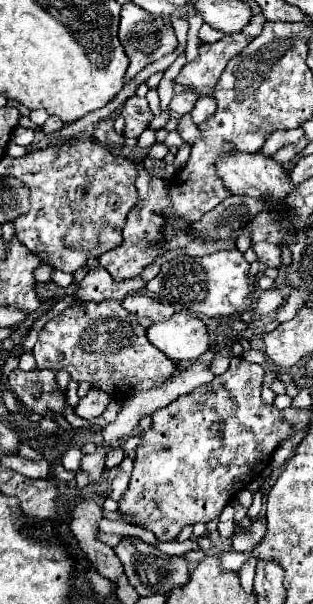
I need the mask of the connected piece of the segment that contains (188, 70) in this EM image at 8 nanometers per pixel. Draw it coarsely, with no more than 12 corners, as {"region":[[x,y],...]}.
{"region":[[224,36],[202,44],[198,58],[174,78],[198,94],[214,86],[230,58],[252,42],[250,36]]}

